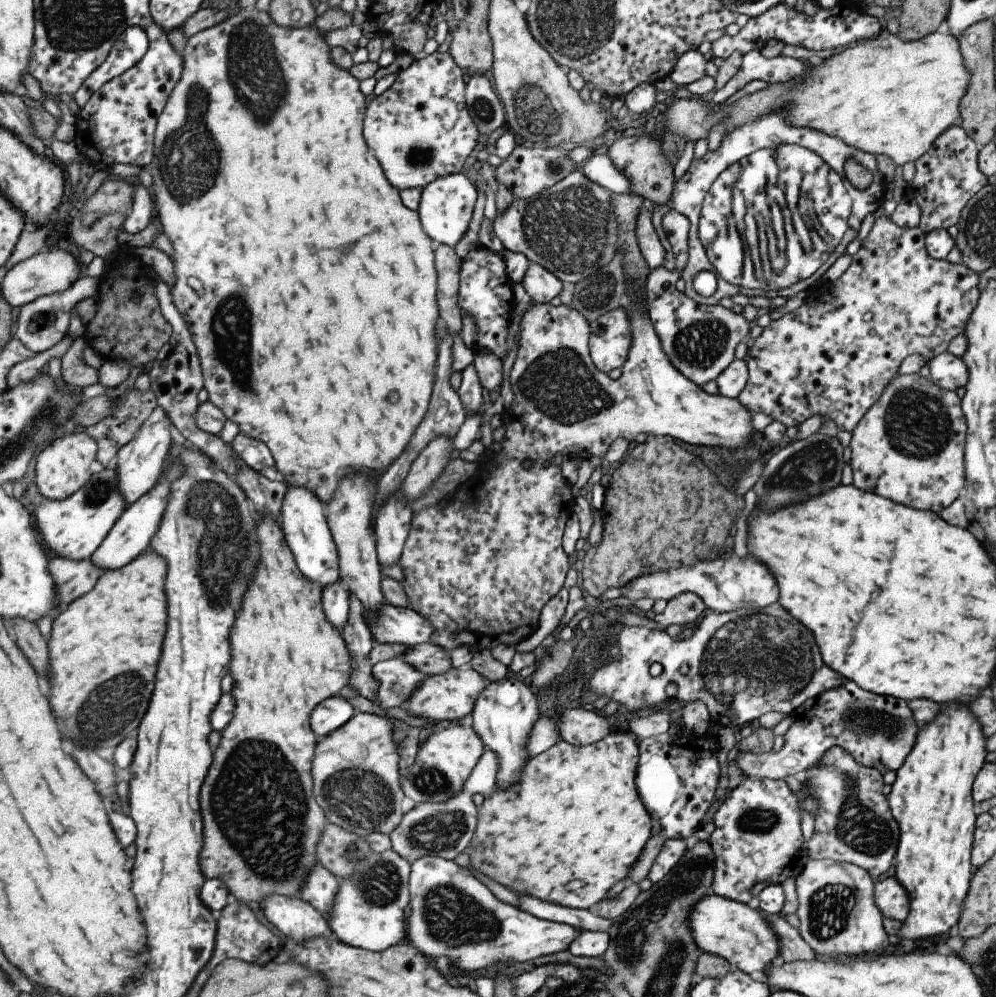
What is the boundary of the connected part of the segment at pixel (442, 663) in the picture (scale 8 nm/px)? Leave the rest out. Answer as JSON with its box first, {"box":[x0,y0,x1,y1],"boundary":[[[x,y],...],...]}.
{"box":[398,642,452,676],"boundary":[[[428,642],[406,648],[406,652],[398,659],[422,671],[426,676],[437,675],[452,668],[450,655],[441,646]]]}

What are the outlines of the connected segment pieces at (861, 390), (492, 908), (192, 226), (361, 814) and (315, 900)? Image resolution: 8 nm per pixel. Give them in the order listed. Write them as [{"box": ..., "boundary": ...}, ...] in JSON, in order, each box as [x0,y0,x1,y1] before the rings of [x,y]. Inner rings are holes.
[{"box":[737,216,980,433],"boundary":[[[888,216],[879,217],[875,220],[868,236],[862,241],[860,249],[855,255],[852,255],[852,262],[848,269],[831,285],[832,290],[830,290],[830,294],[826,294],[826,298],[808,300],[796,311],[786,313],[779,320],[771,321],[767,327],[763,328],[762,334],[754,339],[754,345],[746,355],[747,367],[749,368],[747,385],[737,398],[751,413],[764,412],[764,414],[770,414],[774,421],[780,421],[787,427],[799,427],[811,416],[821,414],[824,418],[834,420],[839,430],[851,433],[868,412],[868,409],[872,408],[872,405],[886,390],[888,382],[898,376],[898,368],[904,358],[910,356],[910,354],[920,354],[925,362],[929,363],[935,356],[947,351],[950,340],[964,332],[970,313],[973,312],[980,296],[979,273],[968,268],[963,262],[954,264],[946,259],[935,259],[925,249],[925,234],[919,226],[913,229],[900,228]]]},{"box":[408,857,582,972],"boundary":[[[422,857],[411,864],[409,874],[410,916],[408,916],[408,941],[436,967],[436,958],[446,956],[464,972],[482,972],[494,964],[528,962],[538,956],[554,954],[566,950],[582,931],[570,925],[547,921],[523,911],[517,906],[498,900],[494,893],[470,869],[460,866],[456,861],[442,857]]]},{"box":[147,6,438,506],"boundary":[[[255,6],[240,10],[220,23],[192,35],[188,38],[186,46],[181,52],[183,60],[181,79],[172,89],[169,99],[162,109],[162,114],[158,117],[154,135],[154,160],[147,166],[153,180],[150,191],[154,200],[154,218],[157,220],[159,230],[168,237],[173,248],[171,261],[176,281],[170,290],[171,297],[178,312],[186,321],[192,340],[196,345],[203,376],[203,388],[208,391],[209,401],[217,406],[226,418],[236,422],[241,432],[245,432],[248,436],[261,440],[268,445],[276,461],[275,465],[282,473],[287,486],[294,485],[310,489],[323,502],[324,506],[333,499],[338,481],[341,481],[344,475],[349,475],[348,470],[370,468],[370,470],[376,470],[378,474],[374,474],[374,476],[380,478],[382,472],[390,466],[390,462],[394,462],[402,454],[402,450],[410,442],[410,436],[414,434],[416,426],[422,422],[422,418],[428,410],[428,400],[430,400],[432,386],[434,386],[434,374],[432,372],[434,372],[436,356],[438,356],[436,354],[436,334],[434,334],[434,326],[436,326],[436,320],[438,320],[438,306],[436,306],[437,270],[434,251],[430,246],[432,239],[422,228],[417,211],[406,208],[399,190],[390,186],[390,182],[386,180],[386,176],[384,176],[378,160],[374,158],[374,154],[372,152],[366,154],[366,142],[364,142],[364,136],[362,136],[362,120],[364,120],[364,110],[367,109],[369,98],[365,97],[360,91],[360,81],[352,76],[349,70],[340,68],[331,59],[330,51],[331,48],[328,46],[326,39],[316,26],[281,27],[272,20],[268,11],[259,10]],[[392,392],[398,394],[396,402],[390,402]]]},{"box":[312,713,403,837],"boundary":[[[358,713],[345,725],[318,740],[312,761],[314,798],[324,810],[328,823],[334,823],[348,832],[365,837],[372,832],[390,834],[402,817],[403,793],[400,784],[399,758],[397,743],[393,739],[393,723],[390,718],[375,713]]]},{"box":[299,863,339,916],"boundary":[[[322,863],[313,866],[302,883],[299,897],[328,916],[335,903],[339,880]]]}]

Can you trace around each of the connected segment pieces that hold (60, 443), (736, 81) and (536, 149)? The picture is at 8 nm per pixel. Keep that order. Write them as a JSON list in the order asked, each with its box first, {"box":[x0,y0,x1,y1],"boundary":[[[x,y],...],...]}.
[{"box":[35,430,97,500],"boundary":[[[76,430],[54,440],[38,453],[35,466],[35,483],[42,497],[50,500],[64,500],[82,488],[92,474],[90,464],[97,458],[97,440],[86,431]]]},{"box":[711,48,813,103],"boundary":[[[756,48],[742,57],[736,74],[722,88],[712,94],[711,103],[724,103],[732,94],[744,88],[746,84],[750,84],[752,80],[764,80],[770,84],[783,83],[802,74],[808,67],[813,67],[810,62],[785,55],[766,58]]]},{"box":[493,145,579,200],"boundary":[[[517,145],[498,168],[493,168],[495,178],[498,183],[511,190],[515,199],[528,200],[534,195],[548,191],[579,167],[568,159],[568,148]]]}]

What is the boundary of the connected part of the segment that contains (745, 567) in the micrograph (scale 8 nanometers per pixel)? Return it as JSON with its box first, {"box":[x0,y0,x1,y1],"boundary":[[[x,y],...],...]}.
{"box":[620,550,779,614],"boundary":[[[732,550],[719,559],[700,561],[694,567],[678,567],[640,575],[620,589],[625,603],[639,598],[664,598],[669,601],[678,595],[691,592],[700,596],[708,609],[720,614],[741,608],[764,609],[779,599],[779,586],[769,568],[754,560],[752,555],[740,559]]]}

